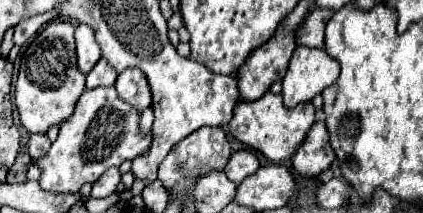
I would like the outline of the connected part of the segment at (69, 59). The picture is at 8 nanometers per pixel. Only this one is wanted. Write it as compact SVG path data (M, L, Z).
M68 21L48 23L22 55L20 73L16 81L16 107L20 121L28 133L46 135L50 127L60 127L72 115L82 91L86 75L78 71L74 25Z

